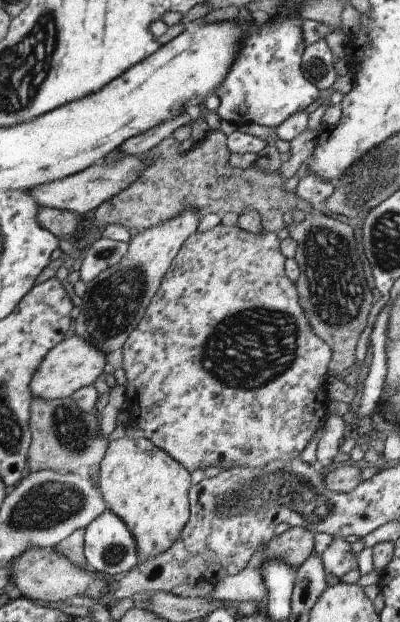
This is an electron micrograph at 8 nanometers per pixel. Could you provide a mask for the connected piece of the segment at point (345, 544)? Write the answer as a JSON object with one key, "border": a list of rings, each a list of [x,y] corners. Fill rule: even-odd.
{"border":[[[333,537],[332,543],[323,551],[321,562],[324,574],[341,578],[357,567],[357,555],[351,553],[350,540]]]}

